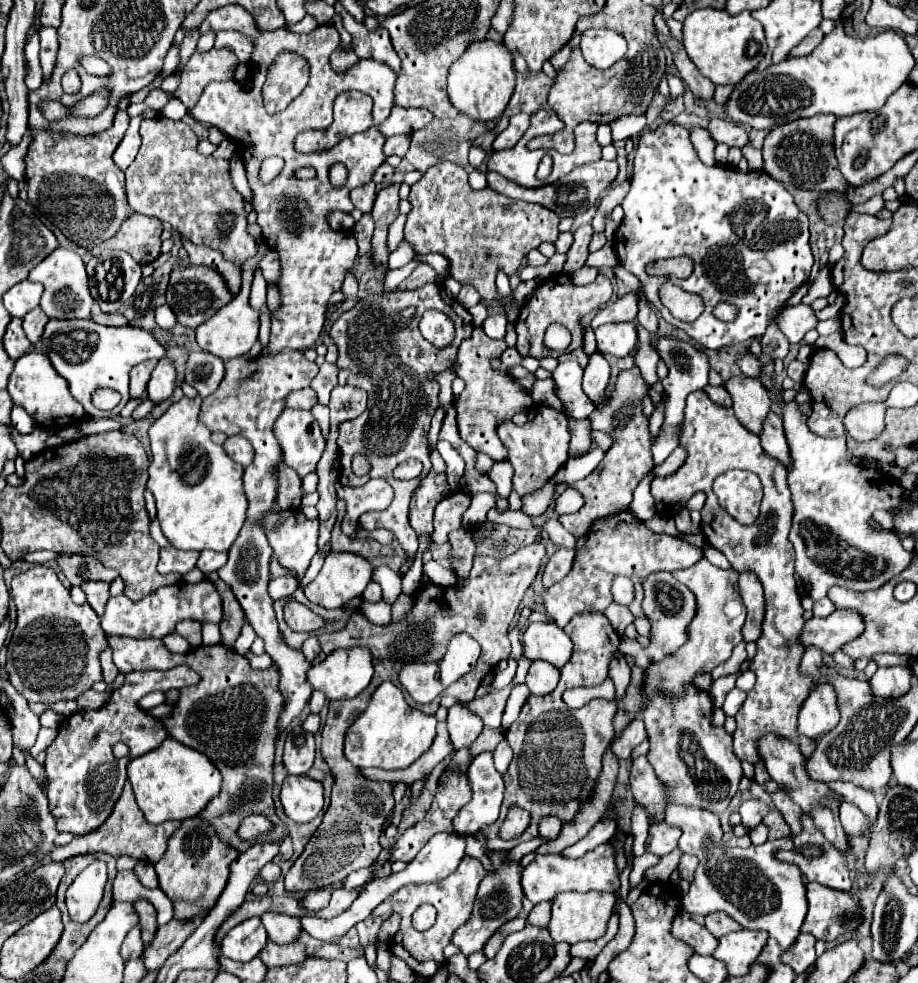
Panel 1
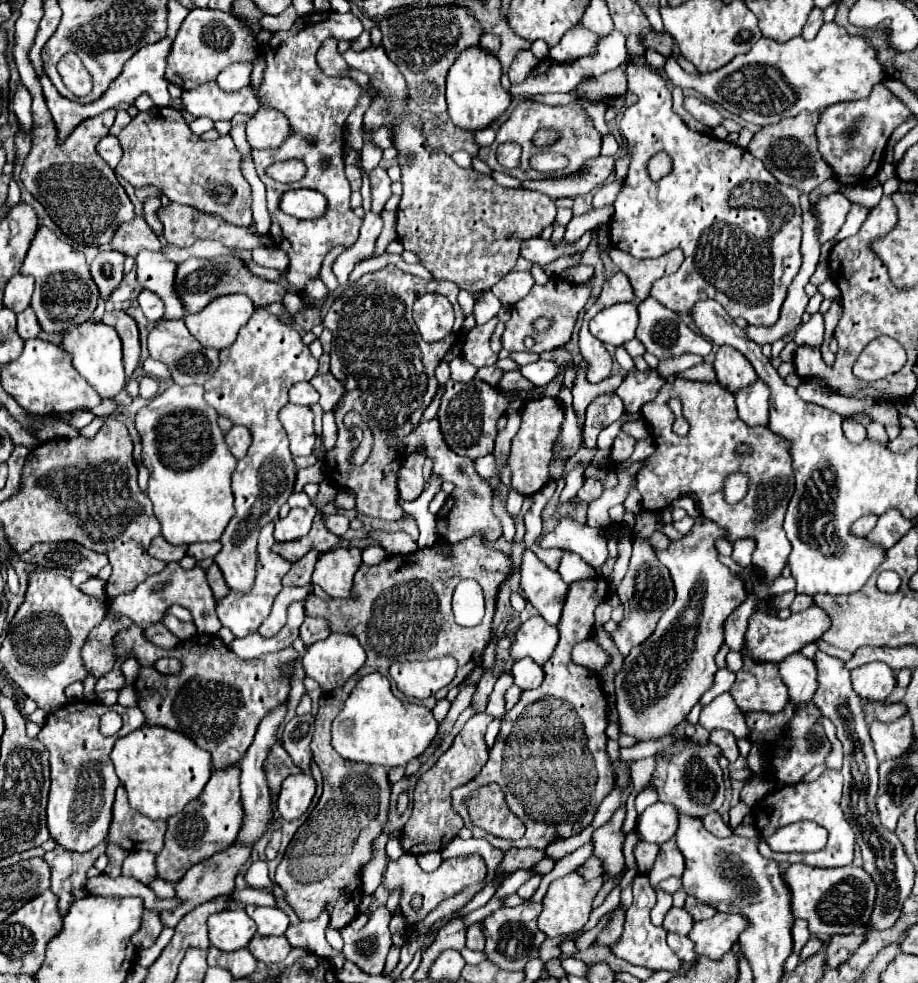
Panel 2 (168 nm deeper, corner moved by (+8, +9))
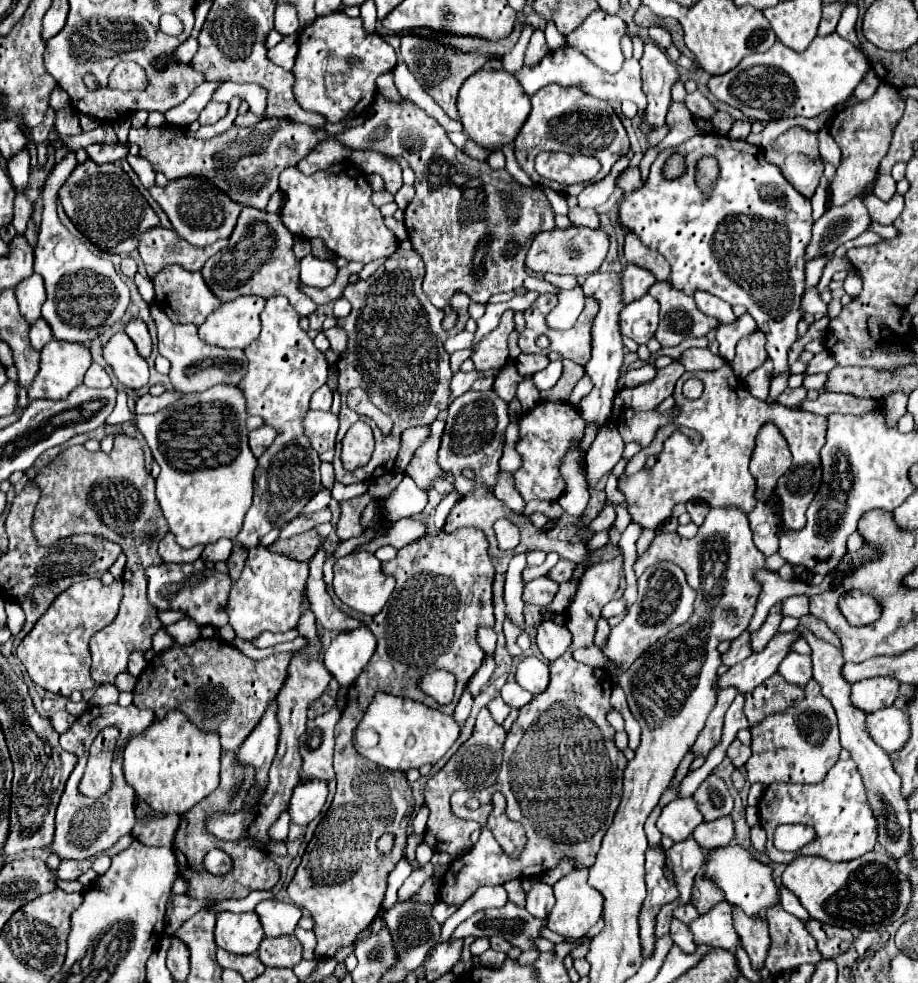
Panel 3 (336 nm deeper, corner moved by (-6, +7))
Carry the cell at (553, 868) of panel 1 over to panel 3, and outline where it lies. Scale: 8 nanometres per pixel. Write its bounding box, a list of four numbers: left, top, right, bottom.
[526,881,554,919]

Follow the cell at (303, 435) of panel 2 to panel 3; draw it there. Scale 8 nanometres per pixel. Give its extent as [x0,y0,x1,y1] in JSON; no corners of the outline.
[304,411,338,453]

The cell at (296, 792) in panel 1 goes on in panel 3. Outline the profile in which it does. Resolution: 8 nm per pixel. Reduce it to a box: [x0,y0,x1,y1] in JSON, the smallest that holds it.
[290,781,328,825]

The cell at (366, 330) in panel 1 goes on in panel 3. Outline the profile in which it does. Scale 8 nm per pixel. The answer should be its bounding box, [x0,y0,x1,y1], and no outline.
[334,247,470,481]

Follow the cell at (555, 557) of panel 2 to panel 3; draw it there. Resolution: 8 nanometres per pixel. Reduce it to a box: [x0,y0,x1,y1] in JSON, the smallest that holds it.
[548,559,574,583]

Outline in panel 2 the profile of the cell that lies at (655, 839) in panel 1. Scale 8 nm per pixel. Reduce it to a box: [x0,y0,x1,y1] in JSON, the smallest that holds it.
[636,803,678,843]

